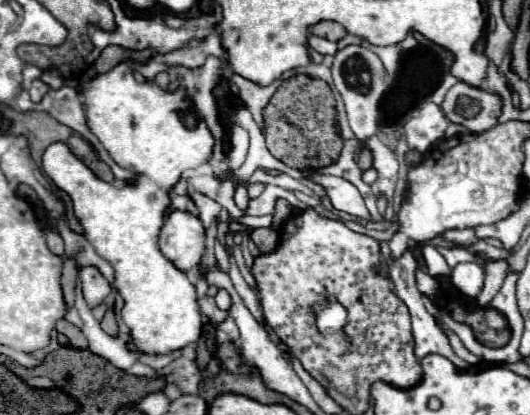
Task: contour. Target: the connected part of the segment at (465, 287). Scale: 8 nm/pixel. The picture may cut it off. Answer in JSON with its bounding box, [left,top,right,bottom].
[452,263,484,297]

